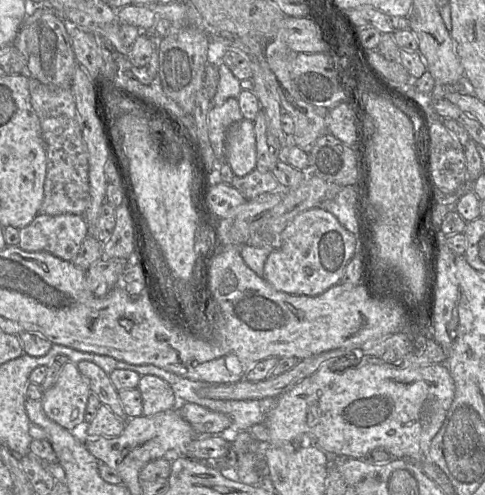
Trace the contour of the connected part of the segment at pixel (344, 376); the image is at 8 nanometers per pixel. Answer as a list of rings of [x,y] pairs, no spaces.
[[[328,360],[314,374],[276,399],[276,405],[264,421],[270,445],[288,450],[317,446],[332,459],[365,459],[378,448],[384,449],[393,458],[425,458],[454,399],[455,383],[445,364],[395,367],[386,363],[367,363],[334,371],[332,365],[335,360]]]

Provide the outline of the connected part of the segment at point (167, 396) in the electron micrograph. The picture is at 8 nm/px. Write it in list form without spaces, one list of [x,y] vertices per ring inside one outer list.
[[[141,375],[137,389],[142,396],[143,416],[174,409],[179,403],[171,386],[157,376]]]

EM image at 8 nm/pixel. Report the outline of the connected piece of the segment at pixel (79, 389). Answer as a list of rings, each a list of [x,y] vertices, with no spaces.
[[[68,362],[62,366],[56,383],[44,391],[40,401],[50,419],[86,438],[88,423],[84,418],[90,394],[88,379],[80,373],[76,363]]]

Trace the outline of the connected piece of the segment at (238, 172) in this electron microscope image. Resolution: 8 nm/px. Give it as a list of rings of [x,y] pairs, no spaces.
[[[242,119],[228,131],[225,162],[235,176],[243,177],[256,168],[254,121]]]

